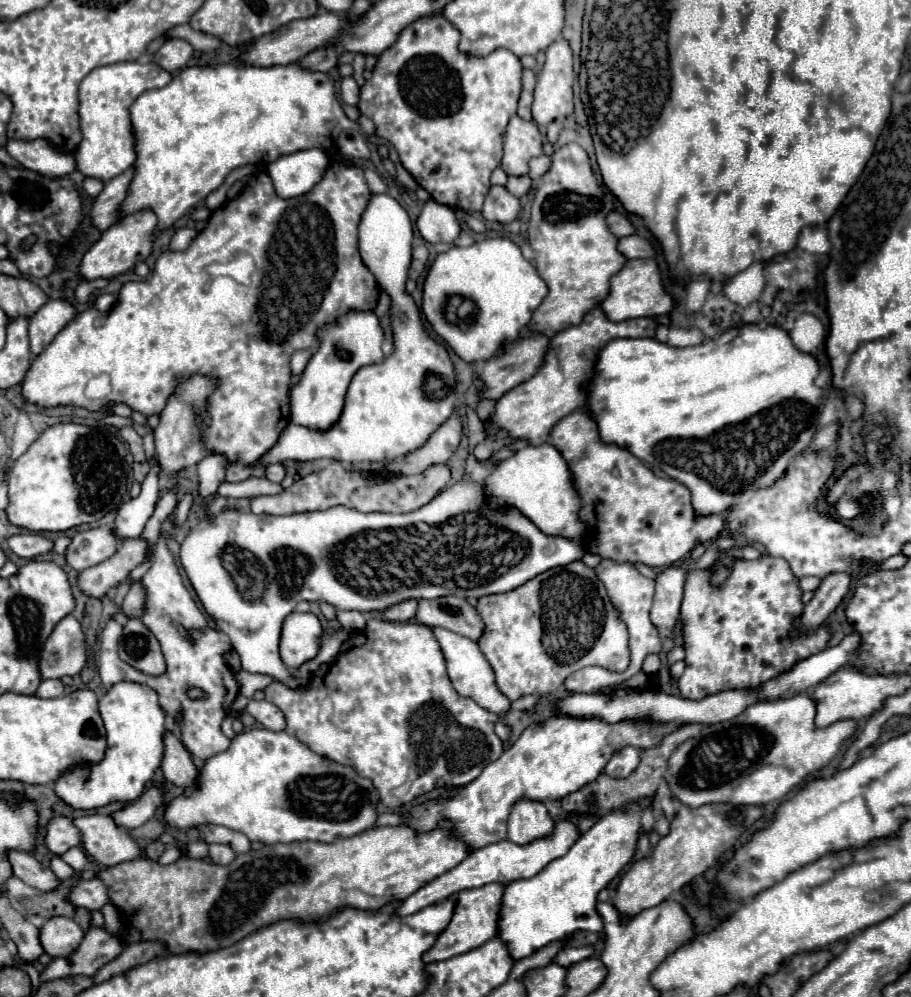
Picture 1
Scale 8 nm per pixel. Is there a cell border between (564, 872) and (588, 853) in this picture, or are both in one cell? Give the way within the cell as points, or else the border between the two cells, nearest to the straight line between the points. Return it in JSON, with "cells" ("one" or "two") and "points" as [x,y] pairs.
{"cells":"one","points":[[591,859]]}

